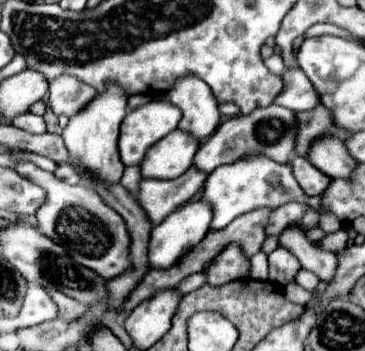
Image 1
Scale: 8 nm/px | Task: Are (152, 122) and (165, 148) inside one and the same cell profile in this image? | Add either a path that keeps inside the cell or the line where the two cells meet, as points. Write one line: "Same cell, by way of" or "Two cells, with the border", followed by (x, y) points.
Two cells, with the border (139, 166), (144, 160), (146, 151), (154, 143), (157, 143), (160, 139), (163, 139), (178, 128)

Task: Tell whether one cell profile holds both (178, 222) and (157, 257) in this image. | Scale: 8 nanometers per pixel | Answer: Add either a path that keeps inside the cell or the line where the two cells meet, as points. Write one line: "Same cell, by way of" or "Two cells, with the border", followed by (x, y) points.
Same cell, by way of (175, 241)

